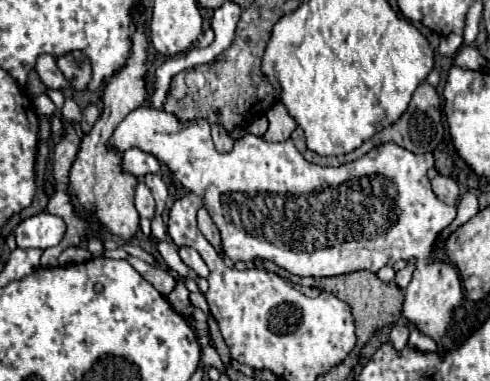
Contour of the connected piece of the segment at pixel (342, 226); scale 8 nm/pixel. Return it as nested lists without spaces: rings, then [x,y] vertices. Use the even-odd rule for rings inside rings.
[[[147,104],[125,116],[125,120],[115,128],[111,146],[119,148],[121,152],[129,150],[129,146],[149,150],[149,154],[169,166],[169,170],[187,190],[199,194],[213,224],[219,228],[219,232],[223,232],[223,250],[233,262],[263,258],[275,262],[291,274],[323,278],[365,268],[379,272],[383,266],[393,266],[401,258],[416,258],[412,280],[404,291],[403,318],[435,342],[445,336],[453,310],[463,300],[463,290],[457,270],[447,262],[431,262],[431,250],[433,240],[445,226],[453,222],[457,210],[455,206],[443,204],[431,190],[427,178],[427,170],[433,164],[431,154],[413,154],[393,142],[383,142],[351,164],[327,168],[307,162],[293,146],[291,138],[271,144],[253,134],[245,134],[235,140],[231,152],[217,152],[207,120],[181,122],[177,116]]]

